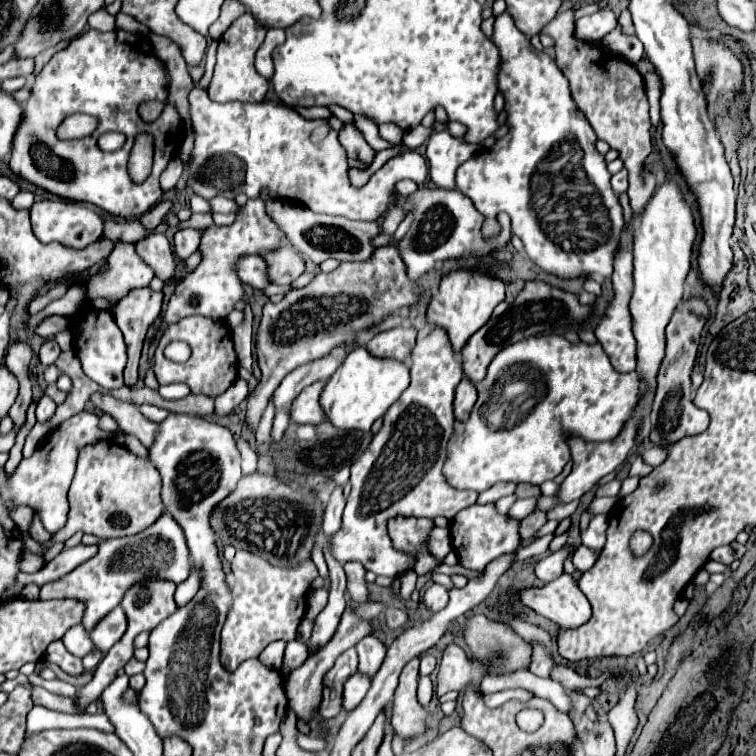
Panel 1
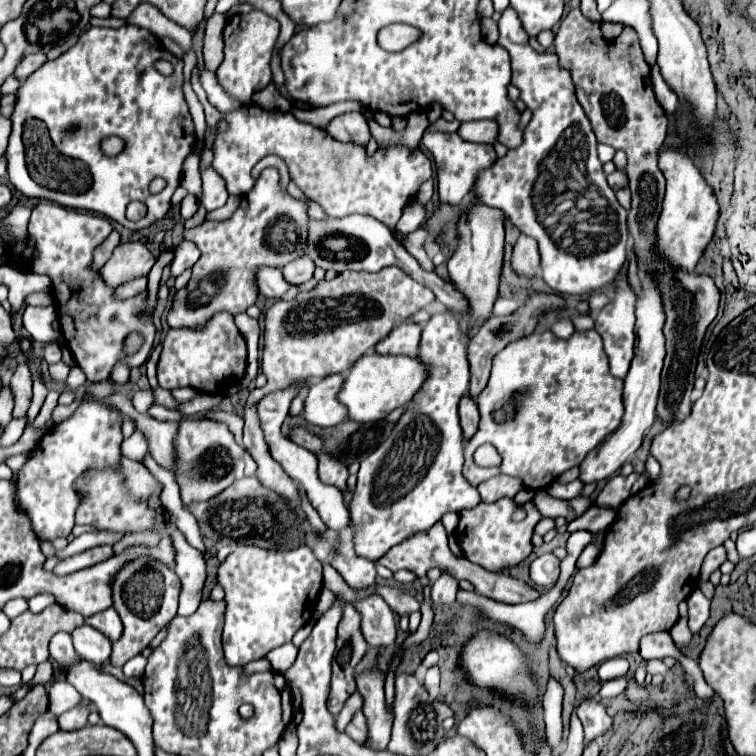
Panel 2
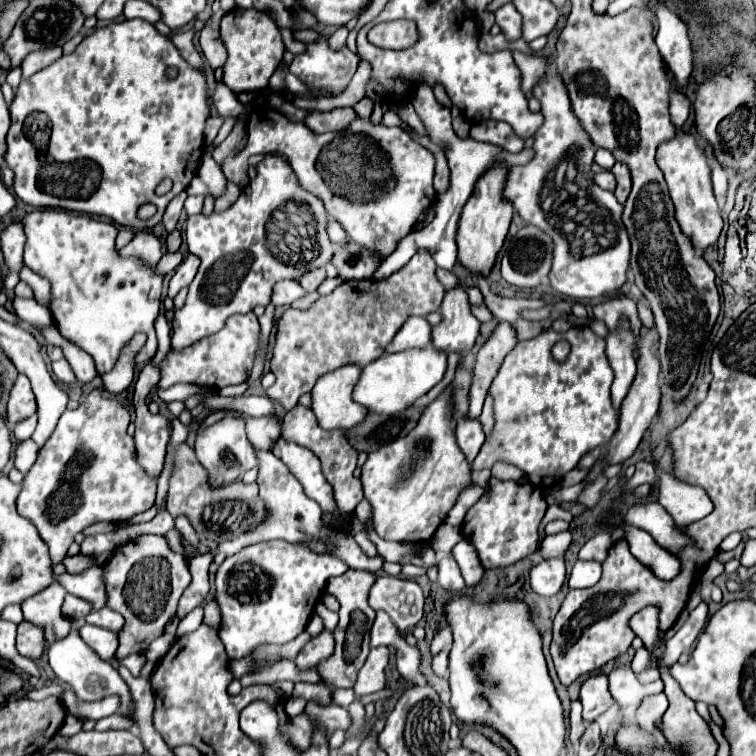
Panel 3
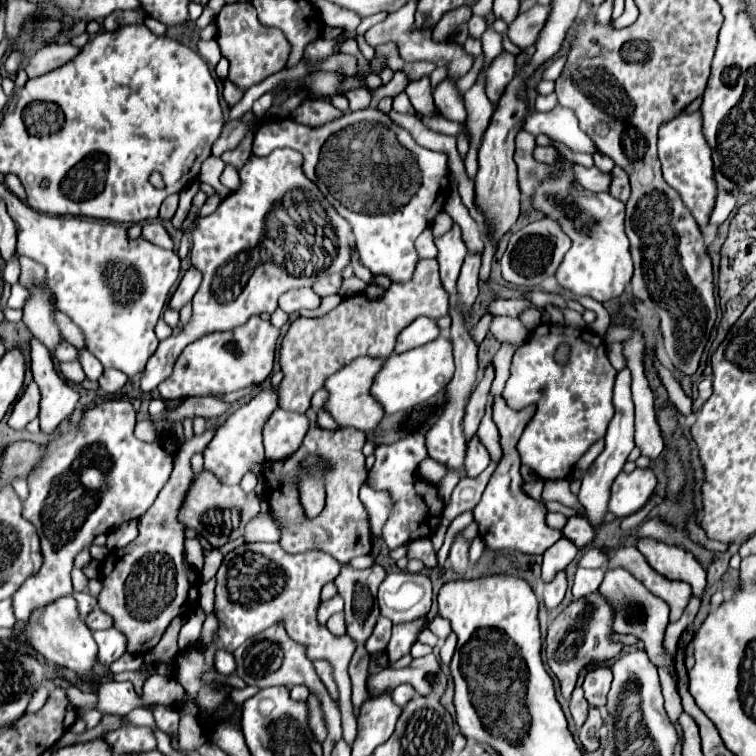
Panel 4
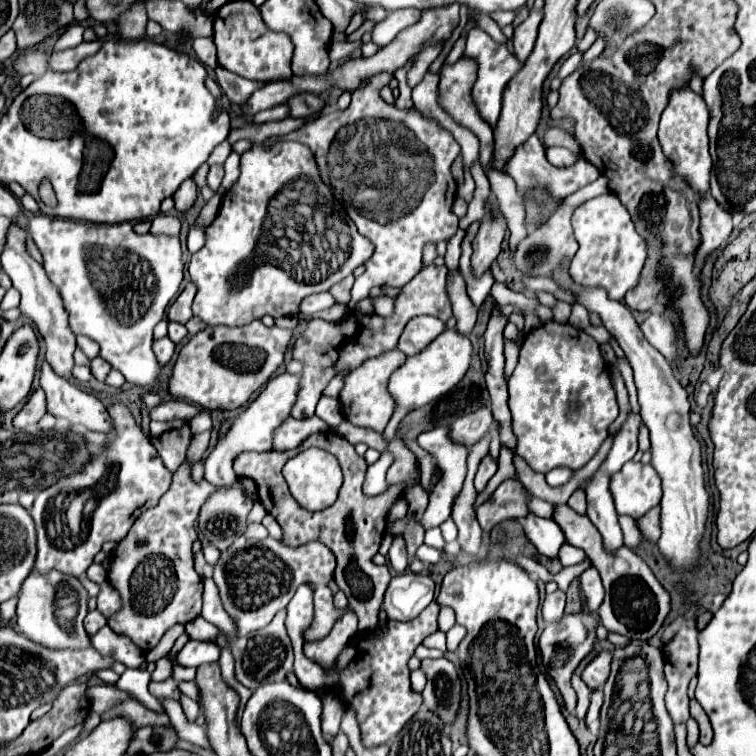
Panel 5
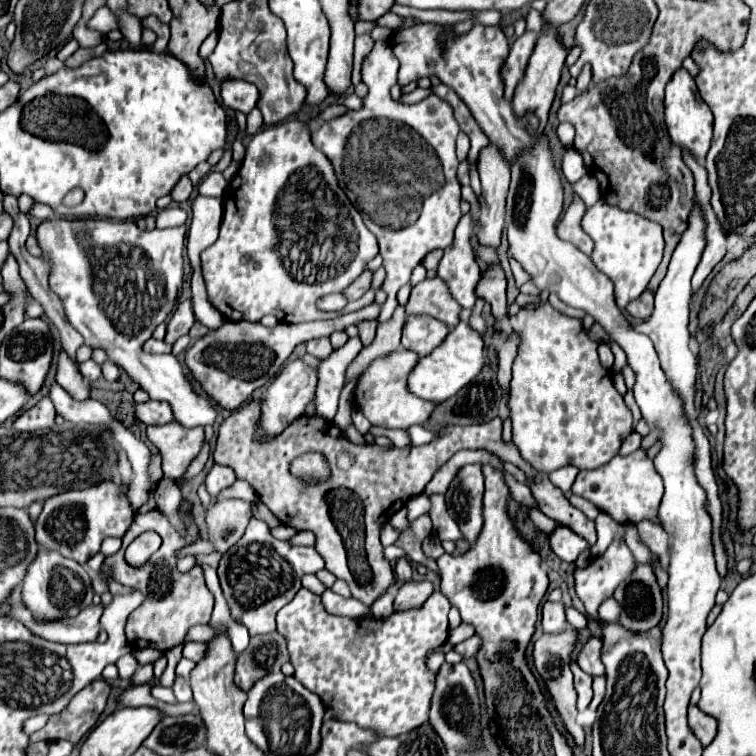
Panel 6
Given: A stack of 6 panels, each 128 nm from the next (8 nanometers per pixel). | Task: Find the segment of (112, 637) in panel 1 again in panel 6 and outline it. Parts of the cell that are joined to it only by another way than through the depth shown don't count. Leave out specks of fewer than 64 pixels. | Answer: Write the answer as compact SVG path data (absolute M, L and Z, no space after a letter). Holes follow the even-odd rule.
M18 584L10 594L8 616L14 620L20 620L30 632L34 632L36 636L40 636L44 640L60 642L60 644L82 644L82 642L94 642L98 638L102 610L104 610L102 604L90 604L74 618L38 620L24 606L22 586Z

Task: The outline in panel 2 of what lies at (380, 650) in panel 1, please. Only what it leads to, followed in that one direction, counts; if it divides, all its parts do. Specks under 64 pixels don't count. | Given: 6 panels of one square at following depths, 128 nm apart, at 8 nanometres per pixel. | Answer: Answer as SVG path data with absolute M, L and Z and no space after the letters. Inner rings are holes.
M372 672L372 676L356 676L358 692L364 698L364 716L368 722L368 738L364 746L372 750L386 750L390 742L392 710L384 698L384 676Z

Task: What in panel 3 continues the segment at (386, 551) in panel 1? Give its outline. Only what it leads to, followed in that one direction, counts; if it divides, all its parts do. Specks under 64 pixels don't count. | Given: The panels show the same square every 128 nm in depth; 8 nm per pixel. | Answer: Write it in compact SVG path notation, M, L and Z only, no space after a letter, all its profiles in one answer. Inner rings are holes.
M458 282L456 288L446 292L440 314L442 322L432 330L432 344L446 354L460 352L462 356L466 356L476 342L480 322L472 314L464 282ZM448 388L426 406L418 426L406 438L394 440L392 444L384 444L384 448L378 448L376 452L368 454L368 460L362 468L362 484L364 498L372 504L372 526L380 538L396 542L428 542L434 536L438 526L444 522L448 510L456 504L456 498L464 484L470 484L468 462L460 452L452 430Z

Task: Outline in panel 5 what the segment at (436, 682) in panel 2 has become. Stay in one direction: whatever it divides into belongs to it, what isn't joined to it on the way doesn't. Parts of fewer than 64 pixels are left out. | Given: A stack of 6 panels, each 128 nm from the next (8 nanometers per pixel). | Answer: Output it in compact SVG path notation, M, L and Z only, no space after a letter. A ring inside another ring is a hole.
M456 624L452 630L448 630L448 632L446 632L446 636L448 636L448 650L450 650L450 652L454 652L454 650L458 648L458 644L464 640L466 630L464 630L462 626L458 626L458 624Z

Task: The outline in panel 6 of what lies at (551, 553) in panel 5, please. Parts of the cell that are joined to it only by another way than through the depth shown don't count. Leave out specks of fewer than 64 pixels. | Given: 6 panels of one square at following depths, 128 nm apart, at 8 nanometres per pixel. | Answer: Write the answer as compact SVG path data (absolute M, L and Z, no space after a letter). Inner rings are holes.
M558 526L550 534L550 546L552 546L552 552L558 558L566 560L566 562L576 562L576 558L584 550L590 550L590 544L582 536L578 536L570 528L566 528L566 526Z

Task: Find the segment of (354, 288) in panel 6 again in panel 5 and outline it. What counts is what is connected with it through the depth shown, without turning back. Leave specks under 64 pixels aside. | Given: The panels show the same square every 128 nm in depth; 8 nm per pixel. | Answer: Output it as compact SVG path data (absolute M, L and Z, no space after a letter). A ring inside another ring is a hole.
M348 276L348 278L344 278L344 282L340 282L338 286L334 286L334 288L330 290L330 294L332 294L340 304L346 304L346 302L350 300L350 290L352 290L352 286L354 286L354 276Z

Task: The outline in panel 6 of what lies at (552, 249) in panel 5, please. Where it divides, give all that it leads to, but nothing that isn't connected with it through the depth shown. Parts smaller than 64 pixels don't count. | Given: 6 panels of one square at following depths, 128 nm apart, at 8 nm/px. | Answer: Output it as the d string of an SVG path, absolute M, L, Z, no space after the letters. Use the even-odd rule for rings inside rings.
M574 196L570 208L564 212L564 216L562 216L560 224L558 224L558 236L562 240L572 240L576 244L576 248L582 250L584 254L592 254L594 240L580 226L580 220L582 220L584 212L586 212L584 202L578 196Z

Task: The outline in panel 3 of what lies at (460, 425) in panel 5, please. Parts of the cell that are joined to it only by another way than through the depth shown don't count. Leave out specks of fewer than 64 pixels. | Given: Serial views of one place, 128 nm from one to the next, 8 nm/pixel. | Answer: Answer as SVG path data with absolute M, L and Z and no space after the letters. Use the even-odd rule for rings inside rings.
M500 322L496 332L480 348L478 360L474 366L474 380L472 380L472 388L470 388L470 410L468 410L470 420L476 420L480 416L488 388L490 388L492 380L496 378L496 372L498 372L504 356L514 346L516 346L514 330L510 328L508 322Z

